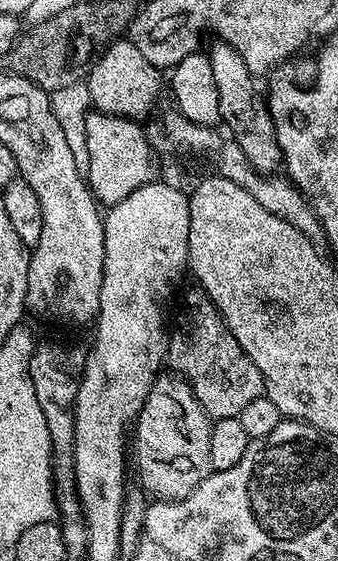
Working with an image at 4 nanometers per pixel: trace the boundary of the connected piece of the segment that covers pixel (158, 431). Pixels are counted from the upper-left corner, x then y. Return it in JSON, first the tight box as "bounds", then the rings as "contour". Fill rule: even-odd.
{"bounds":[132,372,211,502],"contour":[[[173,372],[159,373],[157,380],[152,384],[148,396],[144,400],[142,410],[136,419],[138,435],[132,438],[132,454],[138,457],[138,478],[141,489],[147,495],[158,500],[178,502],[187,498],[198,485],[211,473],[210,457],[208,456],[208,440],[210,439],[211,418],[202,410],[202,405],[183,378]]]}

